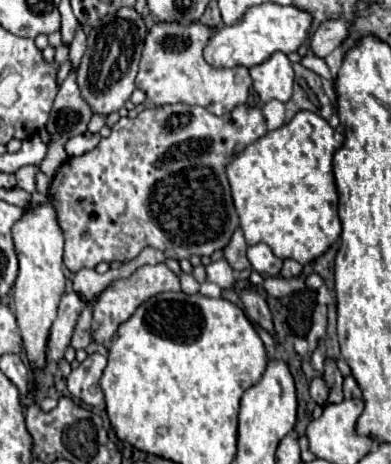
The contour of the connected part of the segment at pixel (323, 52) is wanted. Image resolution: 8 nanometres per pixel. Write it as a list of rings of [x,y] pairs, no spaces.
[[[338,19],[338,21],[326,21],[322,23],[316,33],[310,39],[310,51],[324,59],[326,55],[330,55],[346,37],[348,37],[348,21],[346,19]]]

